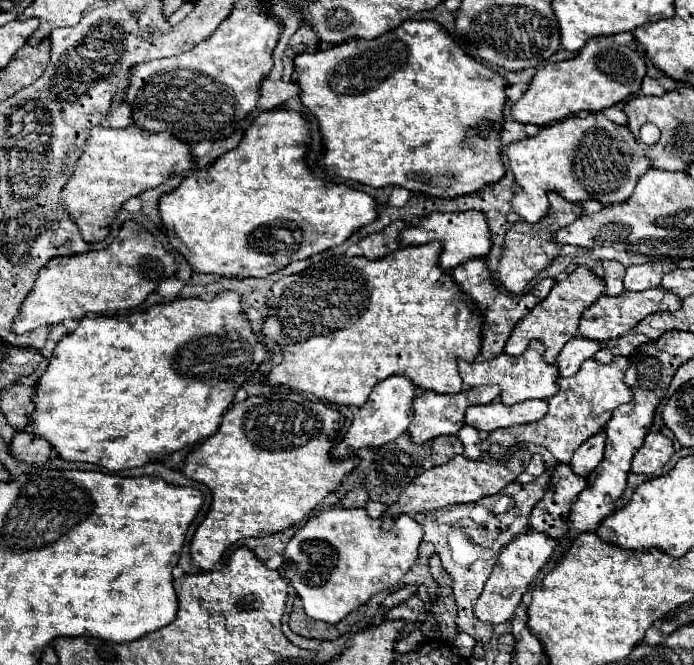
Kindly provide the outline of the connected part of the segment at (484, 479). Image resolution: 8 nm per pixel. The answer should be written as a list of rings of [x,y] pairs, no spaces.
[[[454,456],[450,462],[442,466],[434,466],[420,474],[410,486],[402,492],[398,502],[386,510],[384,516],[398,518],[400,514],[414,516],[418,512],[428,512],[428,510],[438,510],[444,506],[452,504],[466,504],[466,502],[476,502],[484,496],[494,496],[498,494],[506,484],[514,482],[516,476],[510,472],[504,464],[490,464],[482,460],[468,460],[464,456]]]

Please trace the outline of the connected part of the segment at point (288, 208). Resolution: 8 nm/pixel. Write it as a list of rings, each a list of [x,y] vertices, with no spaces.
[[[274,108],[260,112],[244,132],[238,148],[220,156],[210,168],[196,170],[182,184],[160,198],[160,216],[170,244],[188,260],[196,272],[264,278],[286,268],[292,260],[306,260],[350,238],[358,228],[378,218],[378,204],[362,190],[324,182],[306,166],[310,124],[296,110]]]

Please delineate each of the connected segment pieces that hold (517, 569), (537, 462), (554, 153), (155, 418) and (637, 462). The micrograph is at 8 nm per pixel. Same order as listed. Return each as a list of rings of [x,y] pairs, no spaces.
[[[526,532],[518,538],[514,538],[500,554],[498,564],[492,572],[492,576],[488,578],[482,596],[478,598],[476,606],[474,606],[474,616],[482,622],[490,622],[490,624],[502,624],[508,622],[514,616],[516,606],[520,604],[520,600],[524,598],[524,594],[528,592],[532,580],[538,576],[540,568],[550,560],[552,552],[558,548],[558,542],[546,534],[538,534],[538,532]]]
[[[534,454],[534,456],[532,456],[532,460],[530,460],[530,464],[526,466],[526,470],[518,476],[518,482],[522,482],[522,484],[532,482],[532,480],[536,480],[538,476],[542,476],[542,474],[544,474],[544,470],[546,470],[544,458],[542,458],[540,454]]]
[[[590,112],[584,118],[572,116],[564,122],[546,126],[534,138],[512,142],[506,152],[516,184],[522,188],[516,192],[512,208],[530,224],[548,214],[550,202],[546,194],[552,190],[568,202],[584,202],[594,198],[608,206],[628,200],[638,178],[652,168],[630,130],[614,124],[602,112]]]
[[[220,292],[210,302],[200,300],[200,298],[176,298],[176,300],[162,302],[162,304],[156,304],[156,306],[140,312],[126,312],[117,316],[99,315],[94,318],[86,316],[80,320],[80,324],[74,332],[70,332],[56,344],[50,364],[38,382],[36,398],[34,398],[36,412],[32,414],[30,422],[34,426],[34,434],[38,434],[38,436],[42,434],[42,438],[46,438],[54,446],[58,456],[68,462],[90,462],[90,464],[102,462],[102,466],[110,472],[118,472],[124,468],[138,468],[138,466],[158,460],[166,454],[172,454],[186,446],[194,446],[196,442],[210,438],[210,434],[214,434],[218,430],[226,408],[230,408],[236,390],[246,382],[248,374],[256,372],[256,368],[262,362],[270,360],[270,356],[272,356],[272,352],[252,332],[252,326],[242,308],[242,296],[234,294],[234,292]]]
[[[648,432],[642,448],[634,454],[632,472],[634,474],[654,474],[660,470],[674,454],[672,440],[662,432]]]

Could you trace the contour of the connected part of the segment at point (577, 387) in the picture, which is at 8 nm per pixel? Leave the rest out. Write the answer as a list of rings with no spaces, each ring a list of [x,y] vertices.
[[[614,356],[610,364],[598,364],[598,360],[590,358],[582,364],[580,372],[570,378],[560,378],[560,392],[548,400],[548,414],[534,422],[514,426],[512,430],[500,428],[488,436],[488,440],[496,446],[510,448],[518,442],[532,442],[550,448],[560,464],[568,464],[572,460],[574,450],[586,442],[590,436],[604,430],[606,422],[612,418],[612,412],[620,406],[630,402],[632,390],[624,384],[624,372],[628,370],[628,358]]]

